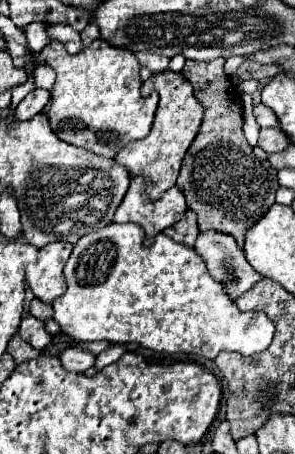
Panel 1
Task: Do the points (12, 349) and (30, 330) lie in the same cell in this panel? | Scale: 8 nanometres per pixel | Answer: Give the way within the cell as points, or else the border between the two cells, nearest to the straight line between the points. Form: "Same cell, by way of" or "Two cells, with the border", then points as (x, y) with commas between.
Two cells, with the border (18, 336), (21, 336), (23, 338), (23, 341), (26, 341), (29, 345), (31, 345), (31, 347), (33, 347), (33, 349), (39, 350), (41, 353)

